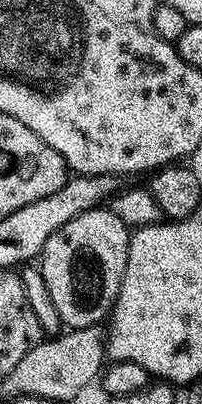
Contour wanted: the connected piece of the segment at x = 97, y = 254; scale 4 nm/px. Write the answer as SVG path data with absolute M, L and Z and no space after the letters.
M98 208L83 212L75 216L75 220L63 224L63 228L59 228L59 232L55 232L41 249L39 269L43 272L43 280L47 280L47 292L51 292L51 300L55 300L61 321L69 330L96 326L108 319L127 268L130 233L130 227L125 226L119 216L107 208Z

